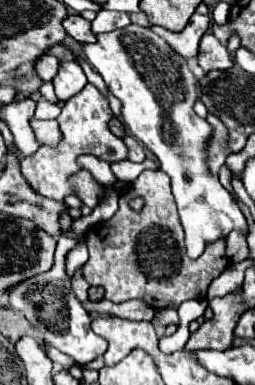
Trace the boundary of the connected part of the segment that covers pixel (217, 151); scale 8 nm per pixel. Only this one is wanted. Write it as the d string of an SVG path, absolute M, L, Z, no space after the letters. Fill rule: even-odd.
M208 115L206 121L208 121L208 123L212 125L212 129L214 129L214 131L212 131L212 137L210 137L210 141L208 141L208 147L206 147L206 165L208 165L208 171L210 171L212 175L218 175L220 167L224 165L226 155L230 153L230 149L226 149L226 145L224 145L226 127L220 125L214 115Z

